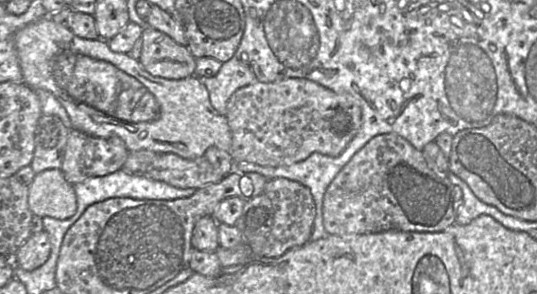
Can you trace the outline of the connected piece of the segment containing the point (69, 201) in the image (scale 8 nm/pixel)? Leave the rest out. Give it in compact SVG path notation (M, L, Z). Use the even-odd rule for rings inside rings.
M61 169L42 171L29 186L28 205L33 216L68 219L77 210L74 186L65 179Z

